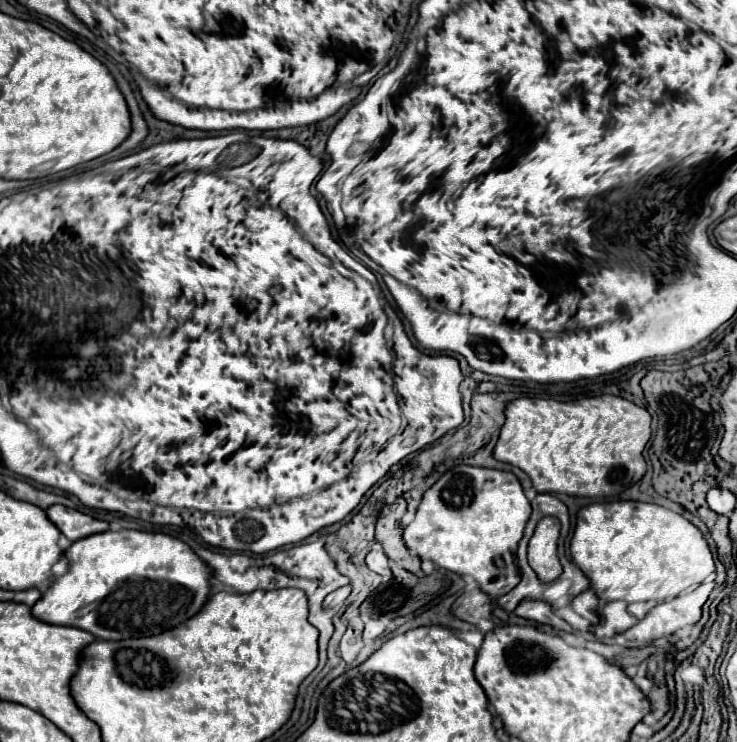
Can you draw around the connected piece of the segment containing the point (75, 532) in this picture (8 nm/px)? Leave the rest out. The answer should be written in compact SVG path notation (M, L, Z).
M51 505L45 513L57 525L57 529L63 533L58 545L64 550L71 545L71 541L77 541L77 539L83 539L87 535L101 533L101 531L109 529L109 525L105 521L93 519L91 515L79 513L71 507L65 507L65 505Z

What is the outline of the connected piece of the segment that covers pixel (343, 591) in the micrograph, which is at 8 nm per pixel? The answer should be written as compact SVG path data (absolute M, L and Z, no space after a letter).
M345 585L345 587L341 587L341 589L331 591L331 593L325 597L325 601L323 601L323 609L333 609L333 607L341 605L341 603L347 599L347 595L349 595L349 593L351 593L349 585Z

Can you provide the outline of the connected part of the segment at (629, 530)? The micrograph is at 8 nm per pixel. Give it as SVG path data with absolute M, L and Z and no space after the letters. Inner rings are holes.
M603 501L581 507L571 539L571 559L591 581L591 589L601 601L665 601L703 583L715 571L707 541L693 523L665 507L641 501Z

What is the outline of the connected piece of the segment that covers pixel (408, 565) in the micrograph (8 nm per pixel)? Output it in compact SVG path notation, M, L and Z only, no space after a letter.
M397 503L383 505L381 513L377 517L377 525L375 525L375 539L383 545L385 555L395 565L399 565L415 575L423 575L423 571L419 567L419 557L411 555L403 541L401 515L403 515L403 509Z

